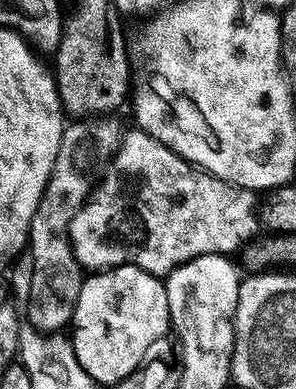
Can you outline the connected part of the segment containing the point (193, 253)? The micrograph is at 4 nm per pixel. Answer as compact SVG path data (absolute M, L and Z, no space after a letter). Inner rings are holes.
M132 128L125 133L115 158L104 171L88 201L74 216L68 229L68 238L76 259L85 271L137 266L151 274L166 276L182 263L203 254L235 255L235 250L242 249L261 230L257 191L232 186L213 174L204 173L166 148L166 144L154 140L154 136L139 128Z

